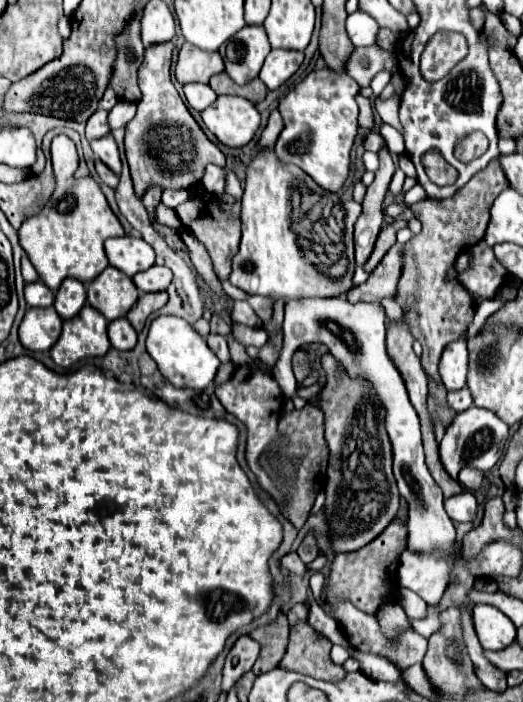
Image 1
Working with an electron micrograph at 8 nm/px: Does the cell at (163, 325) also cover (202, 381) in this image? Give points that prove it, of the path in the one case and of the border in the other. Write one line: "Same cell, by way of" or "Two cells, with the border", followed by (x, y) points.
Same cell, by way of (182, 353)

